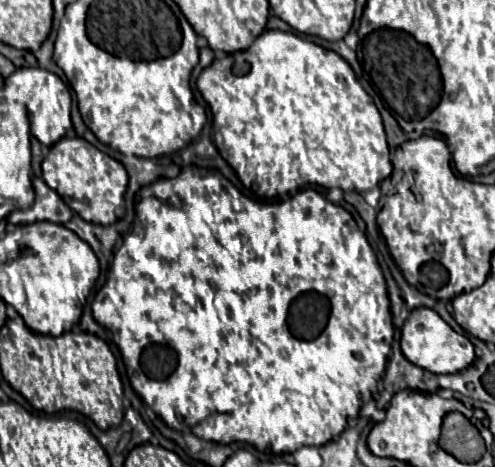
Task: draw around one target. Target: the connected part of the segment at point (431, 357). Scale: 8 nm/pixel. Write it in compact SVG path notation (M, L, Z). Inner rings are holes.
M418 307L410 311L410 317L402 327L400 347L410 363L432 373L458 373L474 361L474 347L468 337L456 333L434 309L428 307Z

